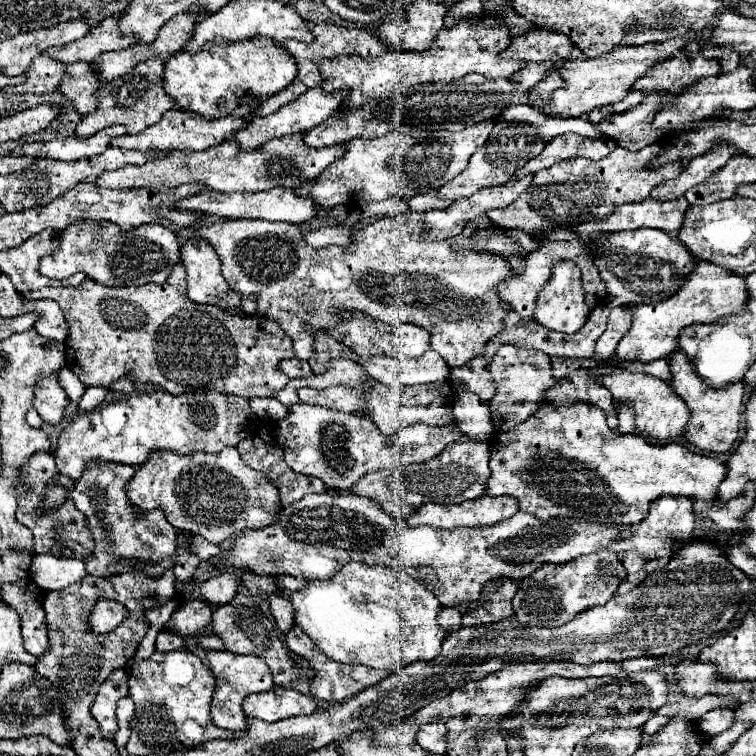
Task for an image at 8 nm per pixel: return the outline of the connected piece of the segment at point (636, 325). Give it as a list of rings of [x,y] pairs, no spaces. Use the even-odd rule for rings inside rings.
[[[698,262],[674,296],[654,306],[642,304],[634,308],[632,328],[620,340],[616,356],[622,356],[622,360],[642,360],[642,362],[666,358],[676,350],[676,340],[684,328],[692,324],[712,324],[718,322],[722,316],[740,314],[746,302],[748,302],[748,286],[744,282],[744,276],[736,274],[734,270],[716,266],[712,262]]]

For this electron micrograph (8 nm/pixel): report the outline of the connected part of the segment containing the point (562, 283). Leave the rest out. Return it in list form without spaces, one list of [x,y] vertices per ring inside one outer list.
[[[570,260],[554,264],[552,276],[546,282],[546,286],[536,294],[536,308],[534,308],[534,318],[548,330],[564,332],[564,334],[574,334],[582,328],[586,322],[590,308],[584,302],[584,288],[582,288],[582,278],[580,278],[580,268],[572,264]]]

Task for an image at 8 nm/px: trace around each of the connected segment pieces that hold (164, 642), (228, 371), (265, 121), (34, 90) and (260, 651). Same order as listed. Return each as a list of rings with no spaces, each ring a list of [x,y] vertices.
[[[162,630],[162,632],[158,634],[158,644],[156,644],[156,648],[158,648],[160,652],[178,650],[178,648],[184,648],[184,640],[182,640],[180,636],[172,634],[172,632],[166,632],[166,630]]]
[[[176,264],[166,284],[146,284],[140,288],[112,288],[94,280],[84,280],[78,288],[42,288],[36,292],[22,292],[24,300],[56,300],[66,322],[72,328],[66,340],[66,366],[84,382],[84,386],[110,386],[122,376],[130,376],[136,384],[156,384],[172,394],[192,390],[218,390],[244,398],[264,398],[286,386],[286,374],[278,364],[294,356],[290,336],[266,316],[232,314],[218,306],[196,304],[186,294],[186,272]]]
[[[310,88],[302,96],[298,96],[294,102],[290,102],[290,104],[282,106],[280,110],[276,110],[274,114],[254,118],[250,128],[244,128],[242,132],[238,132],[236,142],[240,144],[242,150],[250,150],[250,148],[256,148],[256,146],[260,146],[260,144],[264,144],[272,138],[282,138],[282,136],[292,136],[292,134],[302,132],[302,130],[312,130],[314,126],[328,120],[340,108],[342,102],[344,102],[344,94],[340,90],[338,92],[322,92],[320,88],[314,88],[314,90]]]
[[[40,54],[34,64],[30,64],[30,72],[26,72],[26,82],[20,86],[10,86],[4,92],[14,94],[48,94],[58,90],[66,72],[66,64],[54,60],[46,54]]]
[[[236,594],[230,604],[224,604],[218,610],[214,610],[212,624],[214,624],[214,634],[218,634],[222,638],[226,650],[230,650],[234,654],[252,654],[252,656],[262,658],[272,672],[274,684],[288,686],[288,684],[300,680],[302,668],[292,660],[288,648],[284,648],[284,644],[278,640],[276,626],[274,626],[276,622],[272,620],[270,614],[264,612],[264,608],[252,596]]]

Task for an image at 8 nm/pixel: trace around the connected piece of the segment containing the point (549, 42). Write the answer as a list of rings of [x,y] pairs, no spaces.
[[[534,28],[522,36],[514,36],[512,44],[503,50],[499,57],[502,59],[528,60],[528,62],[544,62],[544,60],[566,60],[570,58],[576,46],[568,36],[542,32]]]

